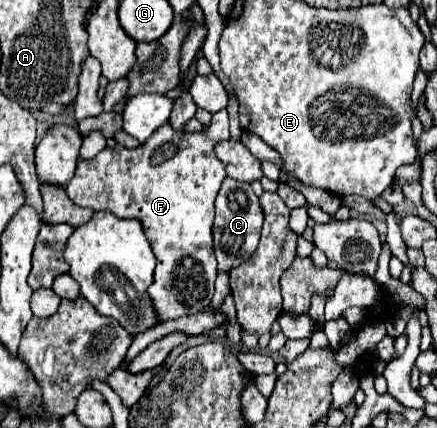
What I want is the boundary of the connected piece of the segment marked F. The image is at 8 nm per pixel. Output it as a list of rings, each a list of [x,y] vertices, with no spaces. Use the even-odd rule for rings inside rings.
[[[220,110],[212,116],[212,122],[206,126],[208,130],[204,132],[196,132],[196,134],[176,134],[168,124],[164,124],[162,128],[158,128],[146,142],[142,142],[138,148],[134,150],[128,150],[124,146],[114,146],[114,148],[104,148],[102,152],[98,152],[92,160],[78,160],[78,166],[76,166],[76,172],[74,176],[70,178],[70,182],[66,184],[66,192],[68,196],[72,198],[72,202],[76,202],[78,206],[84,206],[84,208],[92,208],[92,210],[106,210],[106,212],[112,212],[116,214],[118,218],[134,218],[142,224],[148,240],[152,242],[152,248],[154,248],[154,254],[156,254],[156,272],[154,272],[154,282],[148,286],[148,296],[154,304],[154,312],[156,312],[156,318],[158,322],[166,322],[166,320],[176,320],[176,318],[182,318],[182,316],[188,316],[188,314],[194,314],[198,310],[204,310],[204,306],[210,304],[212,296],[214,296],[214,280],[216,280],[216,274],[218,274],[218,264],[216,264],[216,256],[214,256],[214,248],[212,248],[212,222],[214,222],[214,200],[218,196],[218,190],[220,190],[220,184],[226,176],[224,172],[224,166],[220,164],[220,160],[216,160],[214,156],[214,144],[220,142],[220,140],[228,140],[230,134],[228,134],[228,112],[226,110]]]

